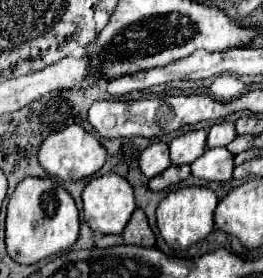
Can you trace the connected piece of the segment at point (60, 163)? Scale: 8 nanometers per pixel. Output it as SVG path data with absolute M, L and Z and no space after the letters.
M69 125L67 129L49 135L41 143L37 159L39 159L39 165L45 169L45 173L49 177L55 177L59 181L79 181L79 179L91 177L93 173L97 173L103 167L105 149L99 145L99 139L89 135L83 127Z

